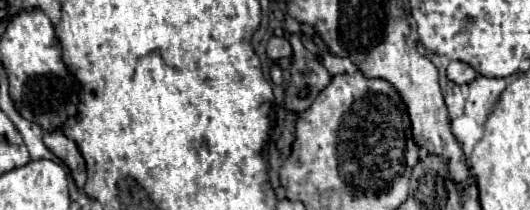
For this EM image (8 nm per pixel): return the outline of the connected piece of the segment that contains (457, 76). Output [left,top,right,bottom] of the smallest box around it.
[448,61,476,85]

